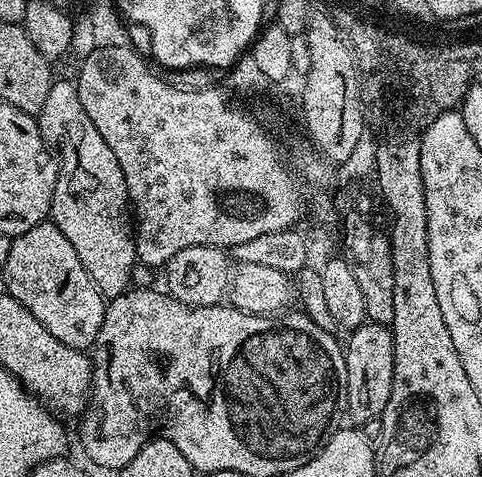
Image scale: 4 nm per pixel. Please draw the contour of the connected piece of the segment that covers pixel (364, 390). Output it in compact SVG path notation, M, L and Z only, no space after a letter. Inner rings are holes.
M364 322L356 330L350 331L348 342L345 342L345 357L347 359L347 380L345 383L345 410L352 418L352 423L362 424L374 418L382 418L385 404L389 404L389 392L393 388L393 364L395 363L395 349L393 336L386 326L379 326L376 322Z

